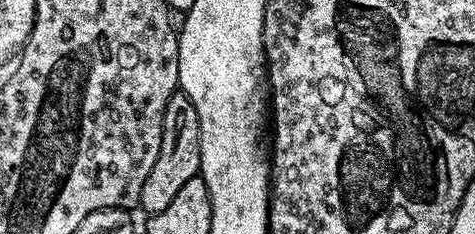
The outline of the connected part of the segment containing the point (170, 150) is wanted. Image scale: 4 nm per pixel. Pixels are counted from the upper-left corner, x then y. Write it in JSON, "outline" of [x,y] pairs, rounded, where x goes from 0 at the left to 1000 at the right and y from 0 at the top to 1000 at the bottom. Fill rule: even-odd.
{"outline":[[[377,385],[362,397],[358,436],[349,436],[345,517],[341,521],[341,624],[333,624],[333,692],[307,744],[307,778],[299,778],[299,829],[293,885],[305,889],[305,910],[339,906],[358,880],[358,863],[400,778],[400,761],[421,748],[421,526],[417,470],[408,470],[408,436],[392,397]]]}

